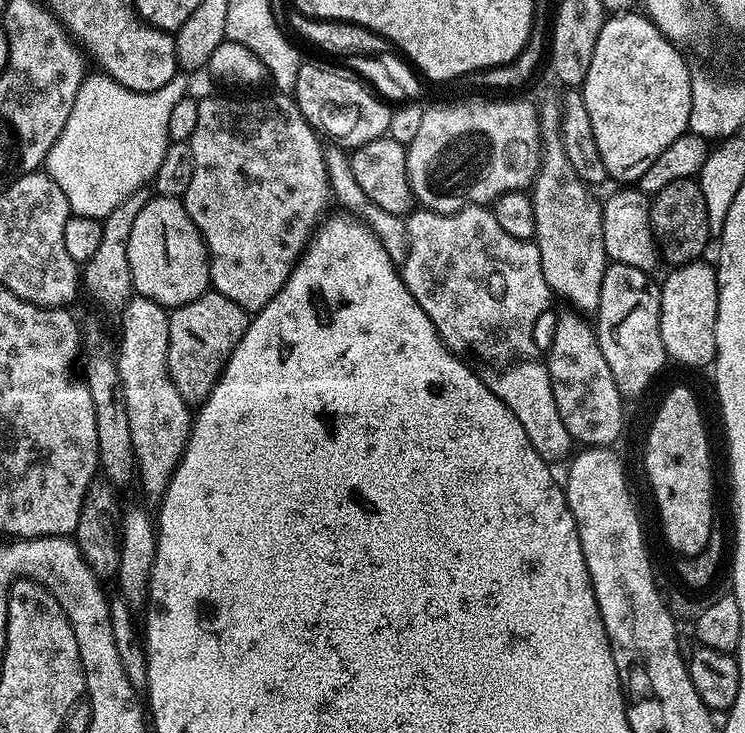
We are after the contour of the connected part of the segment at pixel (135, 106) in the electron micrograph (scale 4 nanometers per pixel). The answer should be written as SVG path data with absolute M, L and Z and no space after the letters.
M107 74L85 75L66 126L54 142L46 171L66 194L69 209L77 216L103 221L130 194L155 177L170 143L168 127L174 105L189 95L189 77L177 74L153 92L135 92Z

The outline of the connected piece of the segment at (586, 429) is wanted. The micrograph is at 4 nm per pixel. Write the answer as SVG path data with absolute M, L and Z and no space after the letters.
M572 314L569 320L560 320L552 332L552 353L546 359L546 367L552 376L554 400L558 414L570 430L573 441L582 446L607 448L615 445L615 440L624 432L625 397L610 374L606 357L596 344L593 327Z

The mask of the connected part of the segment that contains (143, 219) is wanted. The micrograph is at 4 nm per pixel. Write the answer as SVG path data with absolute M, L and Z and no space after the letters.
M153 195L152 200L142 206L130 230L128 257L135 295L150 298L164 308L181 308L209 291L208 248L183 199Z

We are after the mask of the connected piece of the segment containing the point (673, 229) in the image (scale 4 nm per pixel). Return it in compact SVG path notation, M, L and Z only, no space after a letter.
M691 179L670 182L670 186L655 193L650 200L650 226L663 263L665 260L668 266L679 266L701 259L708 248L710 233L706 200L697 181Z

